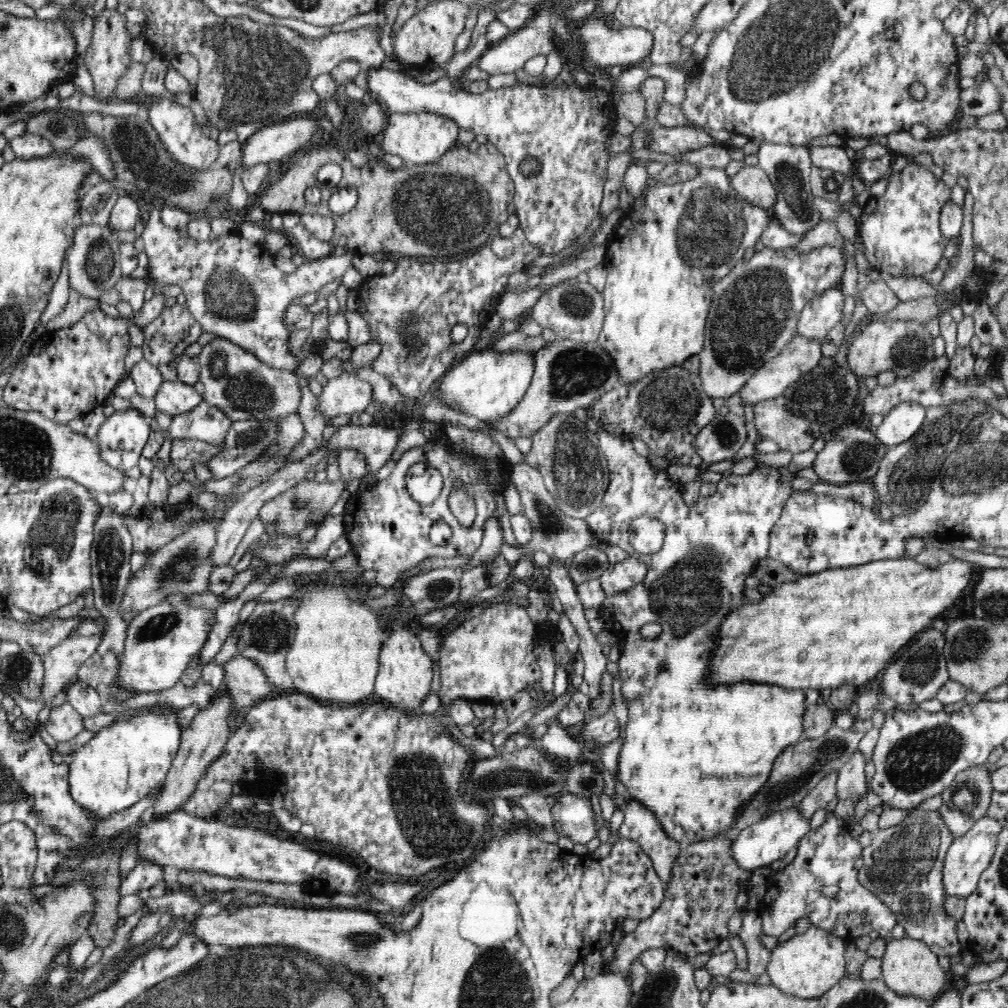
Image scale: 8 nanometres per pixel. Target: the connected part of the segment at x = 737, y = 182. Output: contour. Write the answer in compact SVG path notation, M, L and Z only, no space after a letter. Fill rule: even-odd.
M758 164L742 167L730 178L730 185L748 204L769 210L776 204L774 183Z

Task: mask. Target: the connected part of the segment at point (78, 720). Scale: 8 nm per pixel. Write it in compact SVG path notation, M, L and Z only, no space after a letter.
M68 702L52 707L44 727L56 742L66 742L84 730L83 716Z

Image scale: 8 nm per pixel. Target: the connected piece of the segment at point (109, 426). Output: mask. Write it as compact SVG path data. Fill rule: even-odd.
M132 408L115 411L104 419L94 441L100 448L102 461L120 471L138 467L141 453L151 434L151 422L138 409Z

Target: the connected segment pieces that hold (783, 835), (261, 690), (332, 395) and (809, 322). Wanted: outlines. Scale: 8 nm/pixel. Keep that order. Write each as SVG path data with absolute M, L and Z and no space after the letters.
M798 806L777 810L762 817L760 822L752 823L739 831L736 840L730 846L730 851L740 867L754 871L756 868L770 866L775 860L780 860L810 831L810 819L804 818L804 815L798 811Z
M240 654L223 664L223 682L234 708L253 706L272 694L272 685L262 669Z
M342 373L327 380L322 393L316 396L318 409L325 420L343 414L363 413L372 402L374 389L368 381L359 379L355 374Z
M840 285L822 291L819 295L812 298L812 300L809 300L800 314L800 320L798 320L798 326L796 326L796 334L808 339L818 339L818 341L826 338L829 330L835 327L836 323L840 322L842 318L844 299L845 295Z

